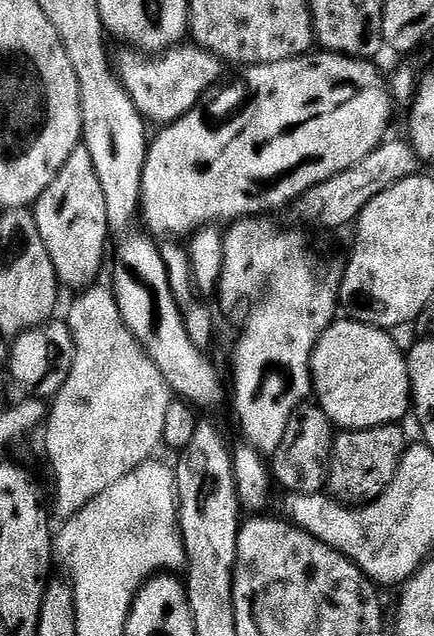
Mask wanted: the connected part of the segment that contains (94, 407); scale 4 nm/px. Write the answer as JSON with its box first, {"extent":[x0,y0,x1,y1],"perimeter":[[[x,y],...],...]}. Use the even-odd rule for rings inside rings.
{"extent":[43,283,173,519],"perimeter":[[[96,283],[71,305],[65,323],[73,335],[73,371],[65,379],[65,387],[49,405],[45,422],[47,438],[43,449],[47,452],[47,465],[55,476],[55,513],[59,519],[76,517],[101,491],[109,491],[117,479],[125,479],[129,471],[141,467],[156,456],[155,448],[163,445],[165,411],[169,411],[173,394],[161,371],[149,359],[141,343],[129,331],[119,310],[114,288]]]}

